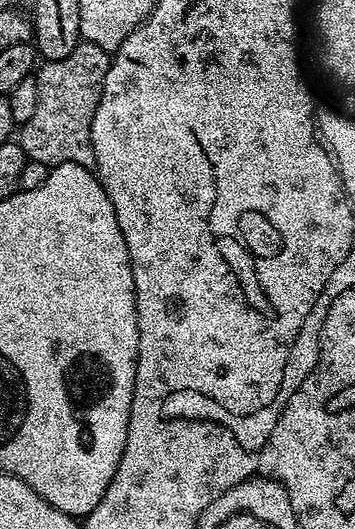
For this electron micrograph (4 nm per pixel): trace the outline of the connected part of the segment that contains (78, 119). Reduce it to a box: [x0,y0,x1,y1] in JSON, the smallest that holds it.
[18,40,109,167]

